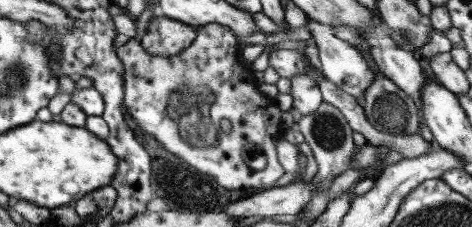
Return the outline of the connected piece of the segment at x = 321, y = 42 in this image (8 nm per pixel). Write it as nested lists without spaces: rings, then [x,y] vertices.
[[[305,16],[304,25],[309,29],[311,37],[313,37],[313,41],[315,42],[323,76],[338,89],[347,93],[347,95],[351,95],[351,97],[355,99],[363,97],[363,95],[365,95],[365,89],[369,89],[369,85],[371,85],[373,79],[375,79],[375,72],[367,67],[359,50],[351,47],[347,41],[340,40],[333,35],[334,30],[331,26],[323,25],[311,19],[309,16]]]

